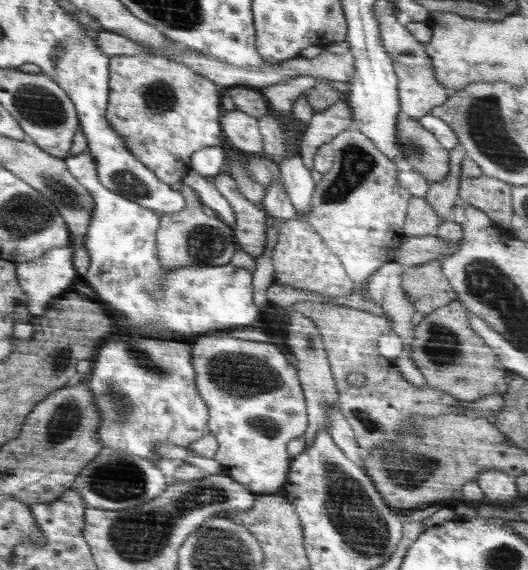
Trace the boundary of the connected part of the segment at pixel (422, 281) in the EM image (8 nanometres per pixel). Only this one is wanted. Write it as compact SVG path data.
M444 258L436 259L426 264L407 268L406 272L402 274L402 287L405 290L406 298L410 299L410 302L413 302L414 310L416 310L413 318L415 325L423 321L434 310L446 306L449 302L457 299L457 295L452 292L448 280L446 280L442 273L442 262L444 262Z

